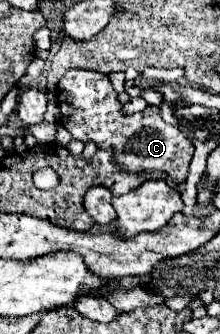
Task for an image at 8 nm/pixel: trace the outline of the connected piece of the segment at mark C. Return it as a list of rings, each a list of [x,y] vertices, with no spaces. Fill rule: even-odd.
[[[69,70],[57,84],[57,100],[61,122],[79,142],[95,142],[101,150],[113,150],[113,162],[121,170],[143,174],[145,170],[165,170],[173,182],[185,184],[189,162],[193,158],[193,142],[181,130],[161,118],[159,106],[147,106],[143,112],[127,116],[121,108],[117,92],[111,88],[109,76],[91,70]]]

